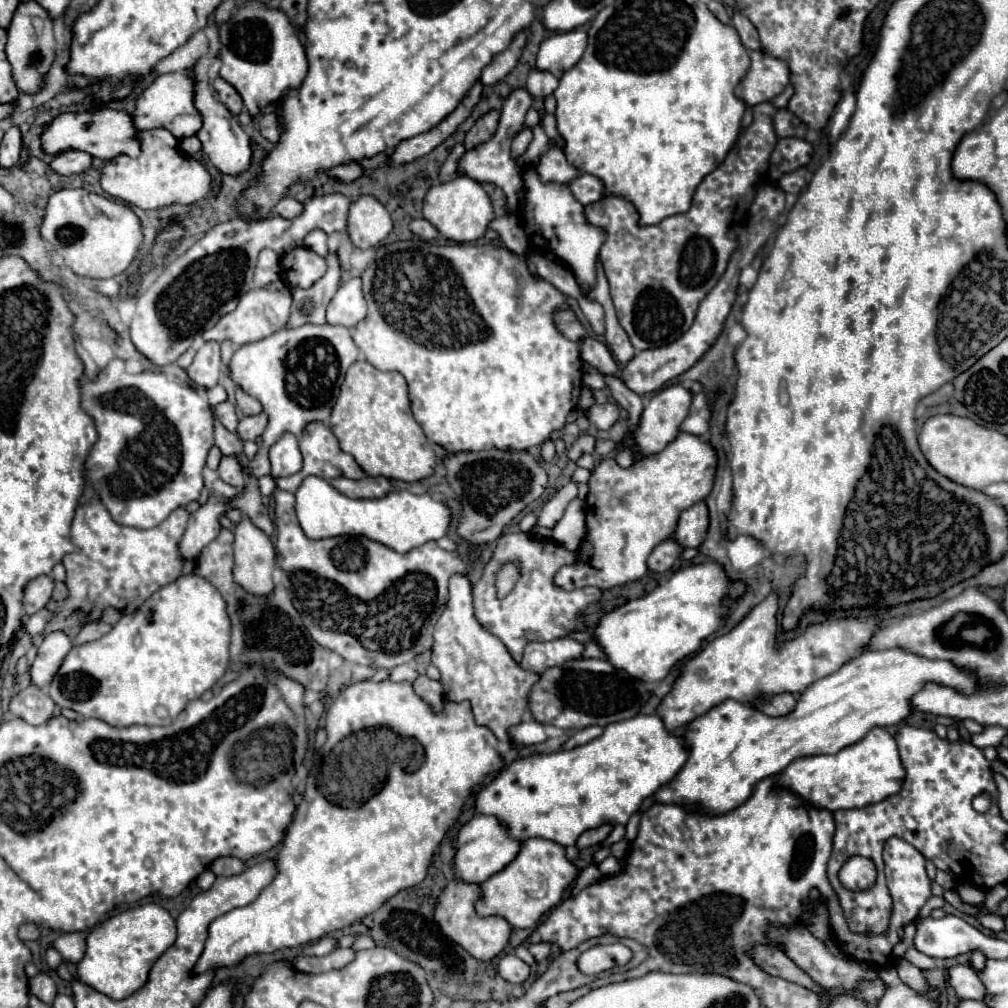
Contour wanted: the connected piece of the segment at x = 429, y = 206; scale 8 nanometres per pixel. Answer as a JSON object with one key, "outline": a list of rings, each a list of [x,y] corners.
{"outline":[[[457,177],[447,183],[433,185],[423,201],[423,217],[447,239],[457,241],[457,243],[469,243],[477,241],[485,235],[487,225],[495,219],[491,199],[487,191],[469,177]]]}

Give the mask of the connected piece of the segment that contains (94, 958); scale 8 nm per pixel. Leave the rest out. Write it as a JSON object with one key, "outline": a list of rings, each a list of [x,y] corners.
{"outline":[[[155,903],[127,909],[89,931],[85,959],[77,965],[79,981],[111,999],[127,999],[147,983],[151,967],[173,943],[175,919],[167,909]]]}

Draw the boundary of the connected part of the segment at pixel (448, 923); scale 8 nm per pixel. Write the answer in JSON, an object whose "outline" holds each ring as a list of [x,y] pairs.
{"outline":[[[451,881],[443,893],[437,899],[435,907],[435,921],[439,923],[441,931],[461,945],[467,953],[471,953],[479,961],[491,961],[495,955],[499,955],[505,945],[509,943],[511,935],[511,925],[495,915],[495,917],[479,917],[475,913],[475,901],[481,897],[481,887],[477,883],[465,883],[465,881]]]}

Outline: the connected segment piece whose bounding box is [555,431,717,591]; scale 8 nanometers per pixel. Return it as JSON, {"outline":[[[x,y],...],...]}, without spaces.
{"outline":[[[685,431],[677,435],[663,451],[655,455],[637,457],[633,467],[619,467],[615,459],[603,459],[591,473],[589,479],[589,495],[585,499],[585,513],[587,513],[587,537],[579,549],[579,557],[573,565],[561,567],[555,575],[555,585],[561,589],[579,589],[579,587],[599,587],[611,589],[629,581],[637,581],[647,571],[647,557],[651,551],[665,539],[675,533],[675,523],[685,507],[691,507],[703,501],[715,479],[717,469],[717,451],[709,441],[703,441],[699,435],[687,435]]]}

